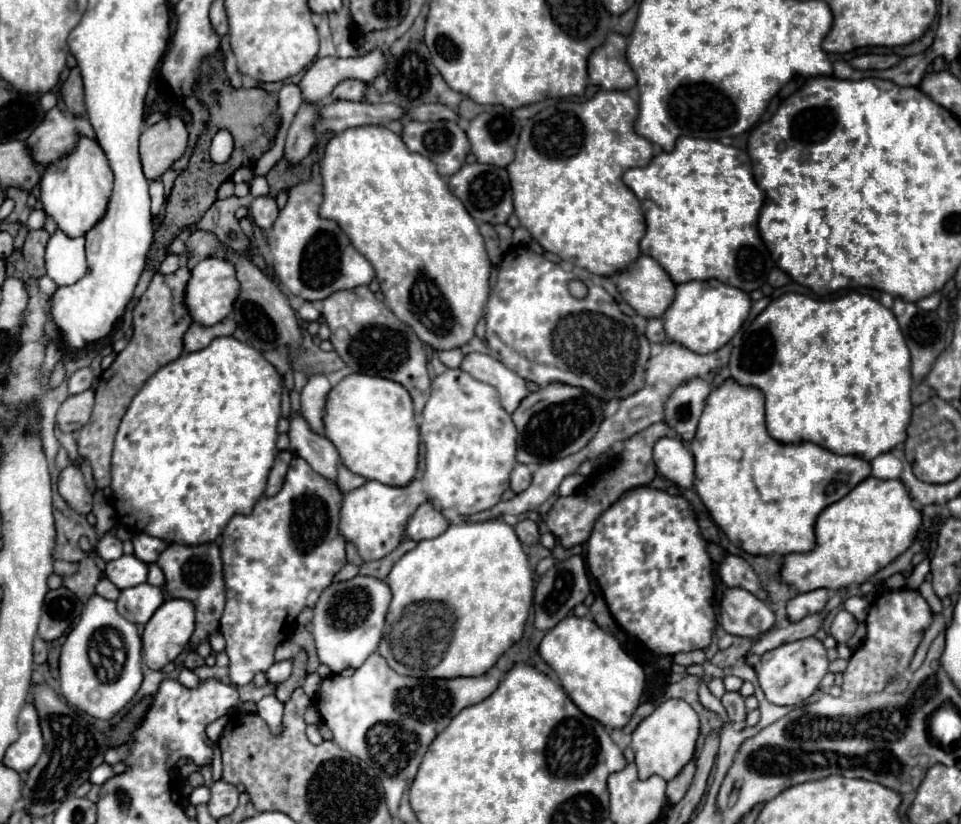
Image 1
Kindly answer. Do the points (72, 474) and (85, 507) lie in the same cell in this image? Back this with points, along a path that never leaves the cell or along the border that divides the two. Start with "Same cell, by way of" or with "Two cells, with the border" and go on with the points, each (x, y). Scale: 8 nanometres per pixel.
Same cell, by way of (70, 492)

